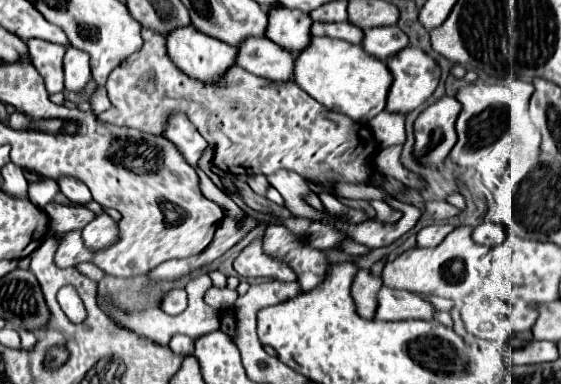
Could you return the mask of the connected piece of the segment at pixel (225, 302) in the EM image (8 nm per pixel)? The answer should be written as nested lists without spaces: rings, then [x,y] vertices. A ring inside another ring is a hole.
[[[210,286],[206,296],[204,296],[204,302],[216,310],[226,310],[226,308],[232,308],[238,293],[236,290],[230,288],[216,288],[216,286]]]

